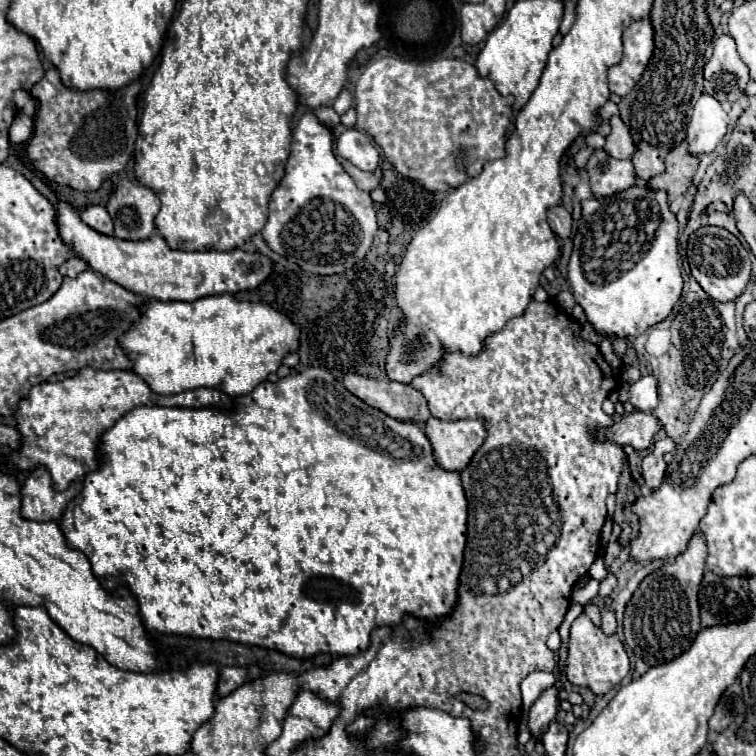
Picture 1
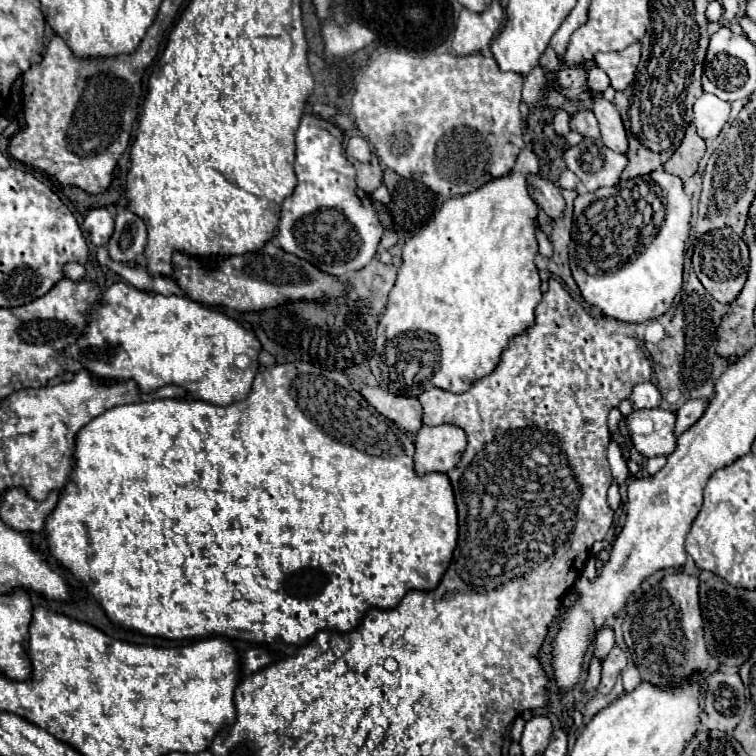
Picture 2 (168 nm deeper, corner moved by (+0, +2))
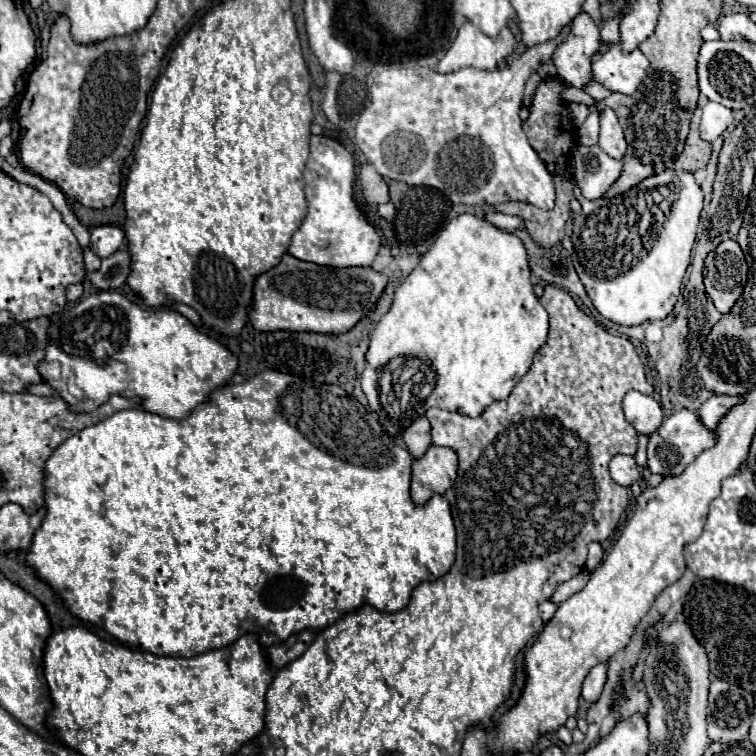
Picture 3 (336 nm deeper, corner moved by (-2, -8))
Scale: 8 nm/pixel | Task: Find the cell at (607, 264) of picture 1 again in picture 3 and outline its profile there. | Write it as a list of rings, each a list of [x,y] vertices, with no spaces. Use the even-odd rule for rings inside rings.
[[[666,170],[614,198],[590,202],[580,192],[576,196],[582,212],[574,216],[574,266],[594,308],[620,326],[664,320],[680,296],[682,276],[690,264],[700,222],[704,196],[694,176]],[[638,224],[648,224],[644,242]]]

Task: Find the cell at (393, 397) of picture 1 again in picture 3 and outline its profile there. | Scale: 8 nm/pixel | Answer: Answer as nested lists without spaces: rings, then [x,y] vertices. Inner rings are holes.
[[[420,416],[418,420],[414,420],[404,432],[402,432],[402,440],[408,448],[408,452],[418,458],[426,452],[426,448],[432,444],[430,440],[430,422],[426,416]]]

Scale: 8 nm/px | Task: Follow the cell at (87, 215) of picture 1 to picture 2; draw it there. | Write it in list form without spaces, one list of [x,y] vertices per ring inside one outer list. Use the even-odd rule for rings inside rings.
[[[92,208],[86,214],[84,230],[90,234],[90,240],[96,246],[106,246],[114,232],[114,216],[106,208]]]

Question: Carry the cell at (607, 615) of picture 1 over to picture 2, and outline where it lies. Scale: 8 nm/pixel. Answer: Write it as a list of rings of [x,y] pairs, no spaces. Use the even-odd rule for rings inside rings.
[[[602,628],[594,640],[592,654],[602,662],[612,648],[614,648],[614,632],[610,628]]]

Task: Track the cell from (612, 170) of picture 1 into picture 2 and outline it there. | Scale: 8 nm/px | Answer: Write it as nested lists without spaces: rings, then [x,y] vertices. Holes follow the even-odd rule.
[[[584,138],[578,146],[566,150],[564,160],[588,192],[602,186],[614,186],[620,180],[620,172],[628,164],[624,154],[610,150],[600,138]]]

